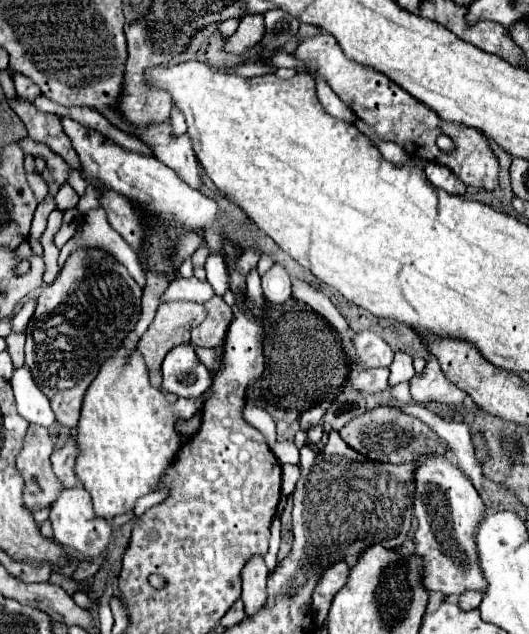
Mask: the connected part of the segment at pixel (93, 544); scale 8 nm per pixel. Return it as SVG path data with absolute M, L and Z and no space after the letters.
M77 483L71 489L65 489L59 495L59 499L51 505L49 521L53 525L55 541L83 553L85 557L95 557L95 555L103 553L107 543L109 543L109 537L111 537L111 525L107 521L99 521L95 517L91 495L81 487L81 483Z

